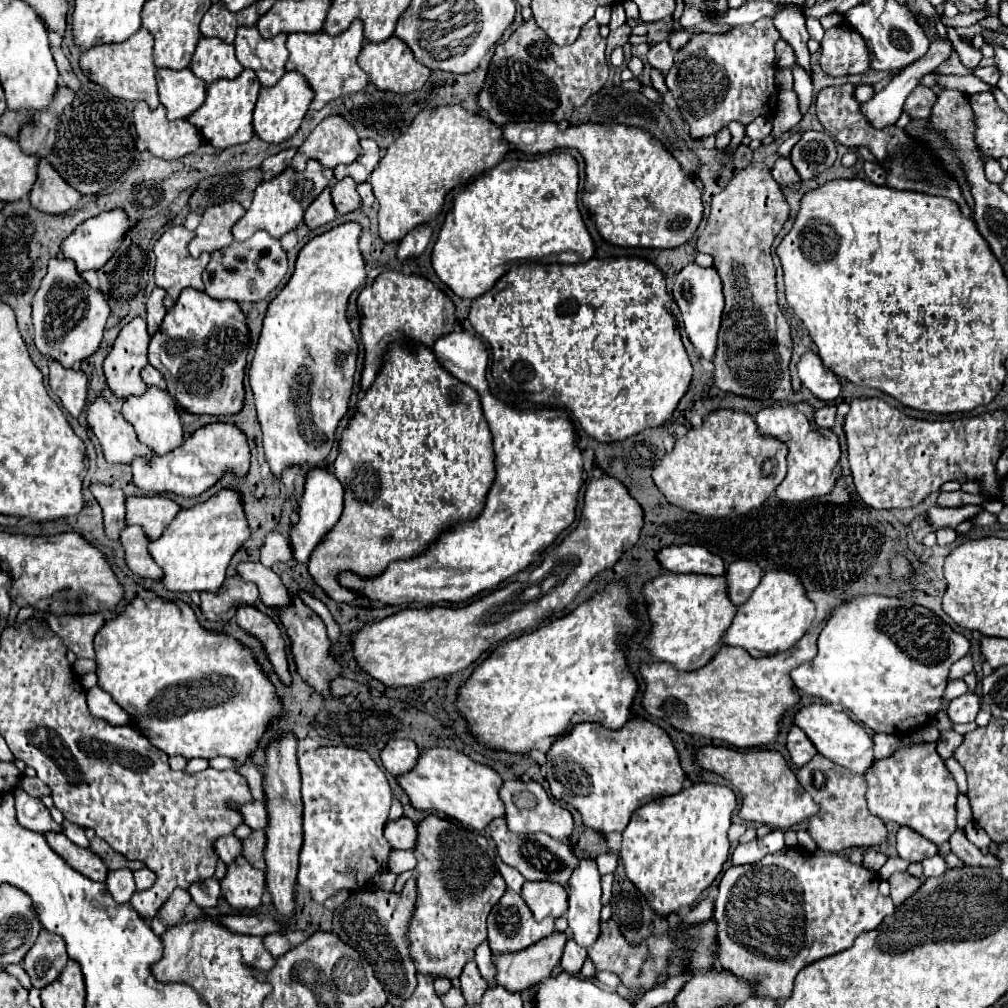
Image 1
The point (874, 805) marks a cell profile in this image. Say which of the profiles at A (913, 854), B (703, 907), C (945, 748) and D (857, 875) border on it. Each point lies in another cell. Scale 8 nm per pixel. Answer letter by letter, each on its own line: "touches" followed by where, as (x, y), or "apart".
A: touches (920, 834)
B: apart
C: touches (937, 752)
D: apart

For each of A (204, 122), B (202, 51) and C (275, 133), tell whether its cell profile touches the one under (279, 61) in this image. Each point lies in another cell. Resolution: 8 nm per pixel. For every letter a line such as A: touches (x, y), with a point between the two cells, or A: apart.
A: touches (255, 74)
B: touches (237, 57)
C: touches (276, 82)

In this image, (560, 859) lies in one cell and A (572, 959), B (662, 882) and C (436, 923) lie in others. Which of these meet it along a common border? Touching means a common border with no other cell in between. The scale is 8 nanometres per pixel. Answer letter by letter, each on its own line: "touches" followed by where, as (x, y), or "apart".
A: apart
B: apart
C: touches (495, 851)

